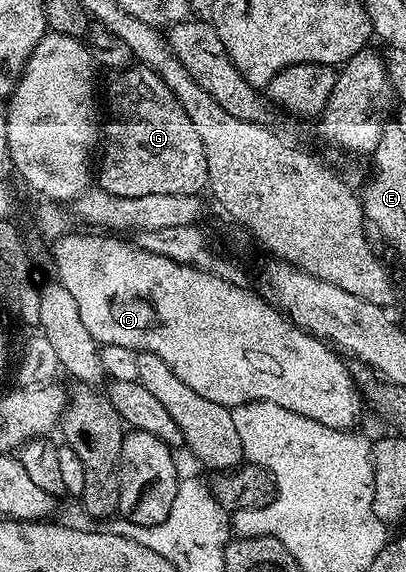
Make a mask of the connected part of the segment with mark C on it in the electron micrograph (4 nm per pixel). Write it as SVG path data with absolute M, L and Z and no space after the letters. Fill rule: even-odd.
M70 233L59 238L54 249L54 265L58 268L56 273L57 280L62 282L64 288L68 289L69 294L76 299L77 310L80 311L81 322L88 329L92 339L97 341L99 346L115 345L116 347L128 347L138 353L151 353L152 355L160 355L160 359L164 359L164 363L168 363L168 367L172 367L172 371L176 371L176 375L180 375L180 379L184 383L188 383L188 387L192 387L192 391L197 391L199 395L204 395L204 399L212 399L212 403L220 403L231 410L237 405L247 405L249 401L271 401L280 407L284 407L288 411L292 411L296 415L304 415L308 419L312 419L316 423L320 423L329 429L345 429L353 430L354 425L358 421L358 416L364 409L364 398L358 390L358 385L354 381L354 376L350 374L350 365L342 362L343 358L327 342L320 337L313 337L310 333L306 333L295 325L293 321L284 313L278 312L273 305L262 300L257 292L246 290L242 285L234 285L230 281L220 279L214 273L206 273L203 269L194 269L190 265L182 265L180 262L153 253L148 249L143 249L141 244L132 242L130 239L123 239L118 235L100 235L104 237L96 237L86 233Z

